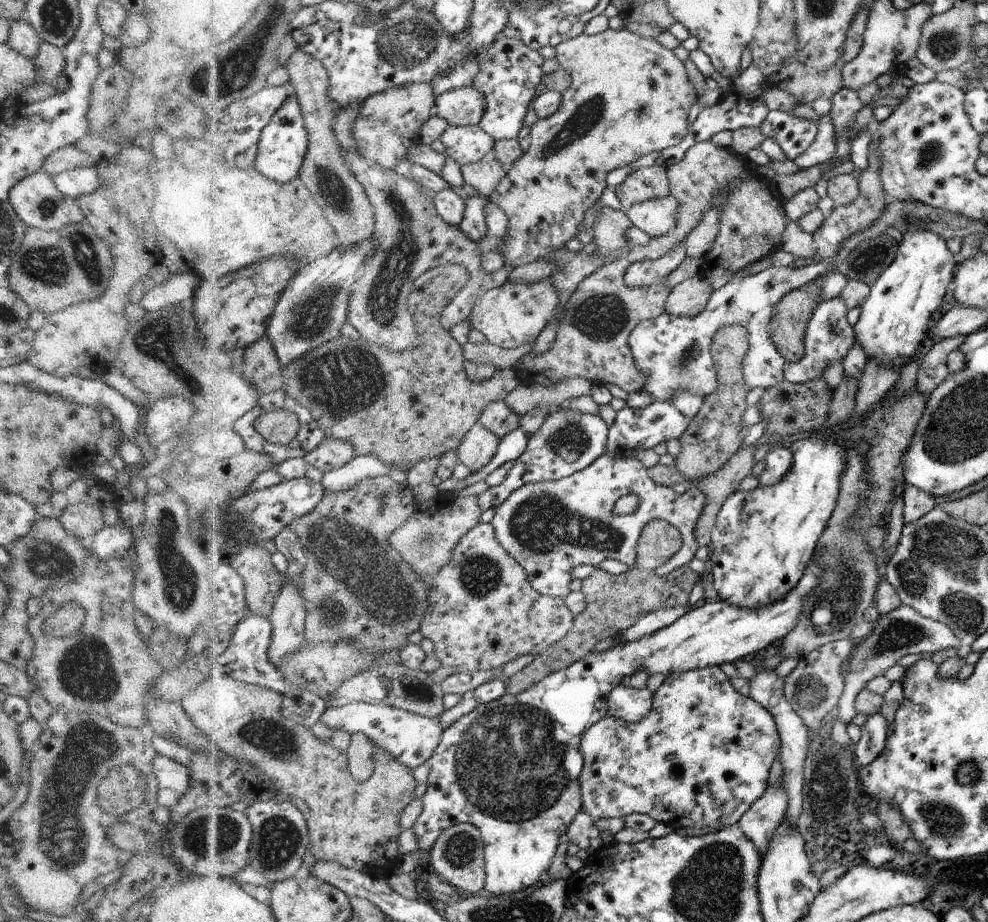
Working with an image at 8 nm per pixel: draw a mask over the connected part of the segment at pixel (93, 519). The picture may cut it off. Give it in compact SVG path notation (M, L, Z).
M68 504L58 519L66 532L85 543L105 526L102 511L88 504Z

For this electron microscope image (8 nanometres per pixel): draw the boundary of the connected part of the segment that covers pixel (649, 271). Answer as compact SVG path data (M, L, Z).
M680 242L655 261L645 260L632 263L625 272L624 282L632 288L658 284L664 281L670 272L676 270L684 258L686 258L685 242Z

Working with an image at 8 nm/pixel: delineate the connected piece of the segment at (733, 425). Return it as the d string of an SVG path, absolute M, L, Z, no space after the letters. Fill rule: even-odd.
M724 326L716 331L710 350L718 387L715 392L702 399L702 403L712 406L708 412L707 423L694 422L692 418L688 428L681 436L681 451L675 458L675 467L686 480L698 480L714 474L726 464L738 450L747 434L742 428L743 414L748 408L749 388L744 384L742 364L749 348L749 334L742 326ZM712 414L712 416L710 416Z

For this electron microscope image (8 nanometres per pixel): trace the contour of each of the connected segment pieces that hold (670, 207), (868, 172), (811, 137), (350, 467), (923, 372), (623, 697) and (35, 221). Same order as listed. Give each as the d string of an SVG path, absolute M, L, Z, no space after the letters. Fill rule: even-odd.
M673 195L641 202L626 213L632 224L651 238L664 236L679 224L679 203Z
M868 148L868 167L861 171L859 176L859 195L854 202L847 205L835 206L828 214L821 228L813 234L816 244L817 259L834 258L839 254L844 242L851 238L852 234L867 230L878 221L883 214L884 208L889 203L889 197L880 182L880 154L876 148Z
M769 110L768 116L764 118L759 128L764 136L778 142L786 159L791 161L800 158L810 148L818 134L816 121L779 110Z
M374 454L356 457L340 470L325 473L321 484L324 484L325 496L334 492L352 490L356 484L362 484L368 478L378 478L389 475L401 484L408 484L408 472L402 469L392 469Z
M962 335L943 338L931 347L922 359L916 378L916 390L920 394L931 394L931 391L950 374L947 367L948 354L958 349L965 338L966 336Z
M624 681L608 694L608 717L635 723L642 720L652 709L653 694L644 687L640 690Z
M41 170L30 174L12 186L9 192L10 204L14 207L18 218L29 228L40 228L48 232L58 232L60 228L72 223L85 221L84 213L78 206L77 199L60 194L53 177Z

